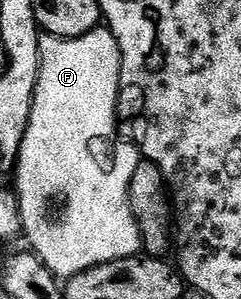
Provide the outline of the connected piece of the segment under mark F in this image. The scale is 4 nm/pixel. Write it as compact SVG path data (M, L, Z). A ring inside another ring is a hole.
M99 27L86 33L83 37L51 37L49 35L40 36L40 71L38 72L38 86L34 92L34 102L30 112L30 126L26 129L26 134L22 140L22 146L18 152L18 164L16 166L16 178L18 177L18 210L22 220L22 233L29 248L37 257L42 260L59 279L69 279L80 271L88 271L97 265L103 265L116 259L133 257L139 252L143 245L145 252L151 257L165 258L166 252L172 249L172 202L168 196L166 180L156 167L156 163L142 159L140 153L133 144L121 145L114 141L114 120L119 120L118 112L118 84L120 83L120 71L122 70L122 56L120 47L108 27ZM54 201L62 204L62 210L58 217L46 217L54 209Z

